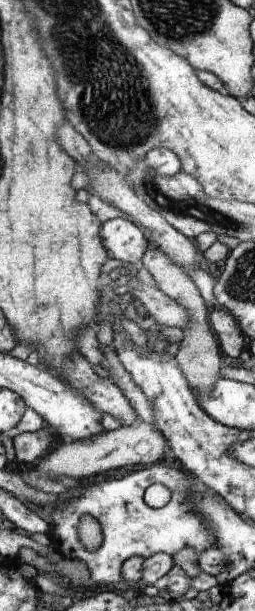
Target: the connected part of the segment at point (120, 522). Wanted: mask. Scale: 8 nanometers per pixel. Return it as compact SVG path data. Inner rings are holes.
M157 464L132 472L115 480L87 486L79 497L64 504L56 502L52 512L52 526L48 530L51 543L65 557L80 559L89 565L91 578L100 584L120 584L123 579L123 564L133 556L145 559L159 553L174 556L185 548L194 548L201 555L206 549L218 546L213 528L196 512L189 501L189 490L197 480L168 464ZM153 484L166 484L173 492L172 500L161 509L152 508L145 501L145 492ZM84 514L95 518L102 530L103 542L93 552L80 542L80 520Z

